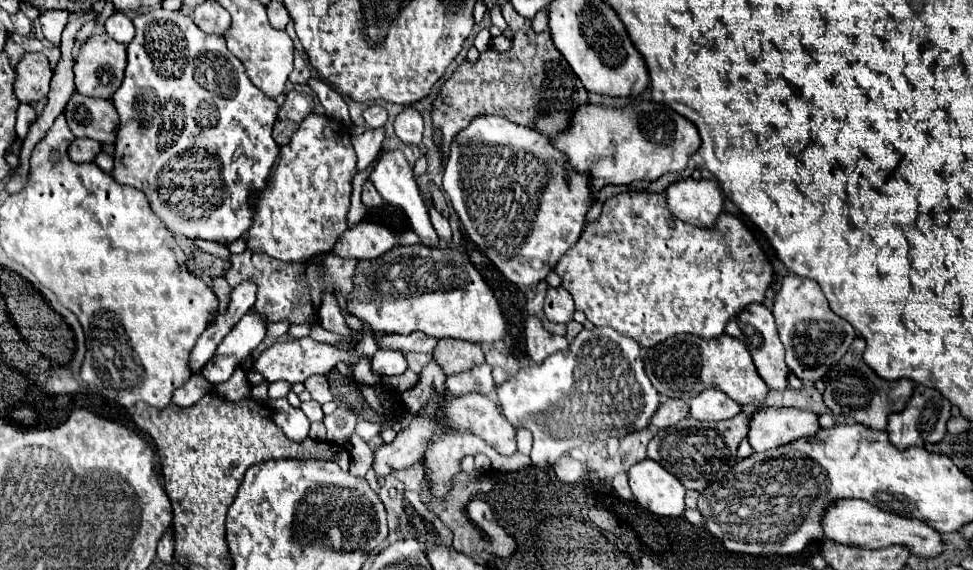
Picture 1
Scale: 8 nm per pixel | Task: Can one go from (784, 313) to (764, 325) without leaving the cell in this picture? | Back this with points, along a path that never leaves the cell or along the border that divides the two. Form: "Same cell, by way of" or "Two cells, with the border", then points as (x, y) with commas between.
Two cells, with the border (770, 306), (779, 338), (786, 352), (785, 362), (790, 371)

